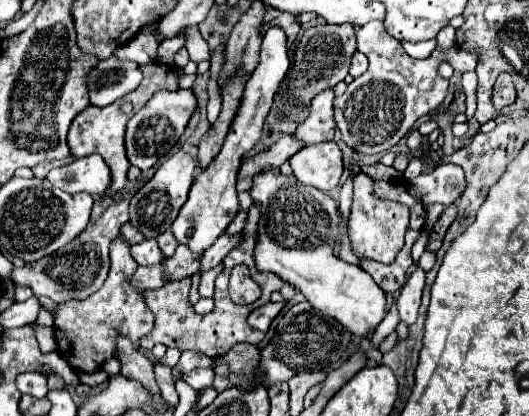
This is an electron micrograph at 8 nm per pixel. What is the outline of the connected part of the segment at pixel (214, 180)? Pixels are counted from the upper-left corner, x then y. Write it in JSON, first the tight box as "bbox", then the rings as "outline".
{"bbox":[172,28,290,254],"outline":[[[270,28],[262,40],[260,62],[258,62],[256,70],[250,74],[248,82],[244,84],[240,106],[238,106],[238,112],[236,112],[232,124],[230,124],[230,130],[228,130],[228,136],[224,140],[222,150],[212,160],[212,164],[206,170],[202,170],[200,176],[196,176],[186,204],[182,206],[178,218],[172,224],[172,232],[174,232],[176,240],[186,244],[192,252],[200,254],[208,246],[212,246],[214,240],[220,234],[224,234],[224,228],[236,216],[238,198],[236,198],[234,186],[236,186],[238,166],[240,166],[244,154],[248,154],[252,150],[252,146],[260,140],[264,120],[268,116],[268,110],[272,106],[276,90],[280,88],[280,82],[284,80],[284,76],[288,72],[288,66],[290,66],[290,58],[288,58],[288,50],[286,50],[284,32],[280,32],[280,28]]]}

